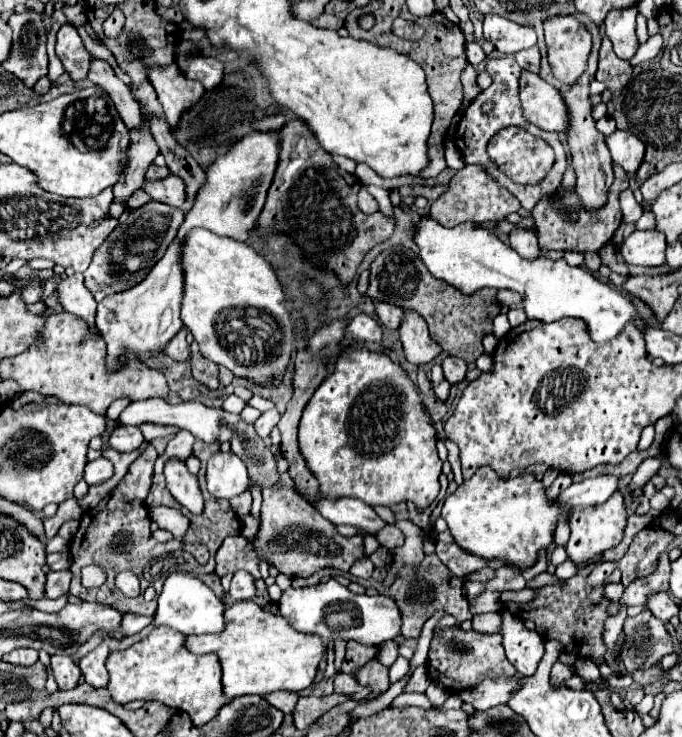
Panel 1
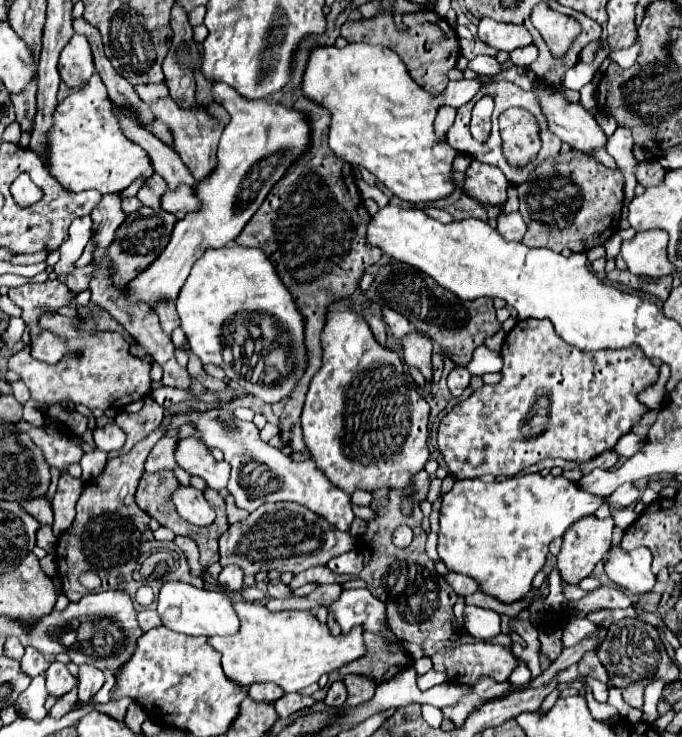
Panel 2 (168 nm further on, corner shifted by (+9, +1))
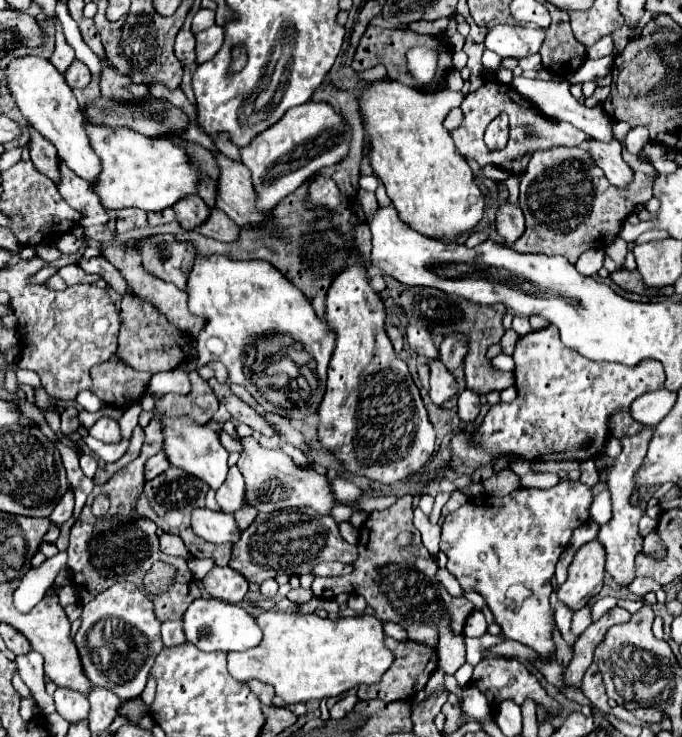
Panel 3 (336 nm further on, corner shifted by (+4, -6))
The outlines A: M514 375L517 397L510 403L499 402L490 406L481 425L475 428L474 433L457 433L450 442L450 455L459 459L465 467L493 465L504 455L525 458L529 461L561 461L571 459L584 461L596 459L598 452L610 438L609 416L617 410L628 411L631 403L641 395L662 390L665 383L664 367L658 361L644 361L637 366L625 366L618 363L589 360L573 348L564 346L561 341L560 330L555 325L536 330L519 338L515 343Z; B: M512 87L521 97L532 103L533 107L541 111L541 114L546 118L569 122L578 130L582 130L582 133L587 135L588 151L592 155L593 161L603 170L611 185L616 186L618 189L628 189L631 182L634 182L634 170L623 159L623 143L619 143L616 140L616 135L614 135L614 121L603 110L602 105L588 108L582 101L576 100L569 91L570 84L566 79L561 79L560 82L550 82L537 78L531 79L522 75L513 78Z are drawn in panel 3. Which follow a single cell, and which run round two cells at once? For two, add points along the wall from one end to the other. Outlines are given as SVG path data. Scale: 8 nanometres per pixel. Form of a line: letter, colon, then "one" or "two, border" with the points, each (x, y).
A: one
B: two, border (588, 139), (592, 138), (605, 142), (615, 140)

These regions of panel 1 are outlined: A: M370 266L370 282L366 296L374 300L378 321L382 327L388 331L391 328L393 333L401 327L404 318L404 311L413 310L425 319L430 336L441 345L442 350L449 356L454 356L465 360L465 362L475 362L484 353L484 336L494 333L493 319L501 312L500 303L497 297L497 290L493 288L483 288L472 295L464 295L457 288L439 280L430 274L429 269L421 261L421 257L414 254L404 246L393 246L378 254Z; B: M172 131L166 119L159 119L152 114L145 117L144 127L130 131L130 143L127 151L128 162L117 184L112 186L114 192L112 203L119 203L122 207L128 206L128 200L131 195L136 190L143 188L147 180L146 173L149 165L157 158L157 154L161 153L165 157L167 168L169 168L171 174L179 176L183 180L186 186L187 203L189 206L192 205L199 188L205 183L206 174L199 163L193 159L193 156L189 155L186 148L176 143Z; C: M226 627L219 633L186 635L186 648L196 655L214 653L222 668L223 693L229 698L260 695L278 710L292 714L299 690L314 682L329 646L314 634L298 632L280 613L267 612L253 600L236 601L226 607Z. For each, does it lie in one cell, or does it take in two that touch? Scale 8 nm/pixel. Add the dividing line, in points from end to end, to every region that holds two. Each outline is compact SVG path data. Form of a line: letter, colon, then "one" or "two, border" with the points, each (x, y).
A: two, border (375, 302), (377, 300), (389, 302), (399, 306), (403, 311)
B: two, border (147, 117), (149, 131), (160, 152)
C: two, border (296, 693), (288, 690), (275, 690), (263, 696)

